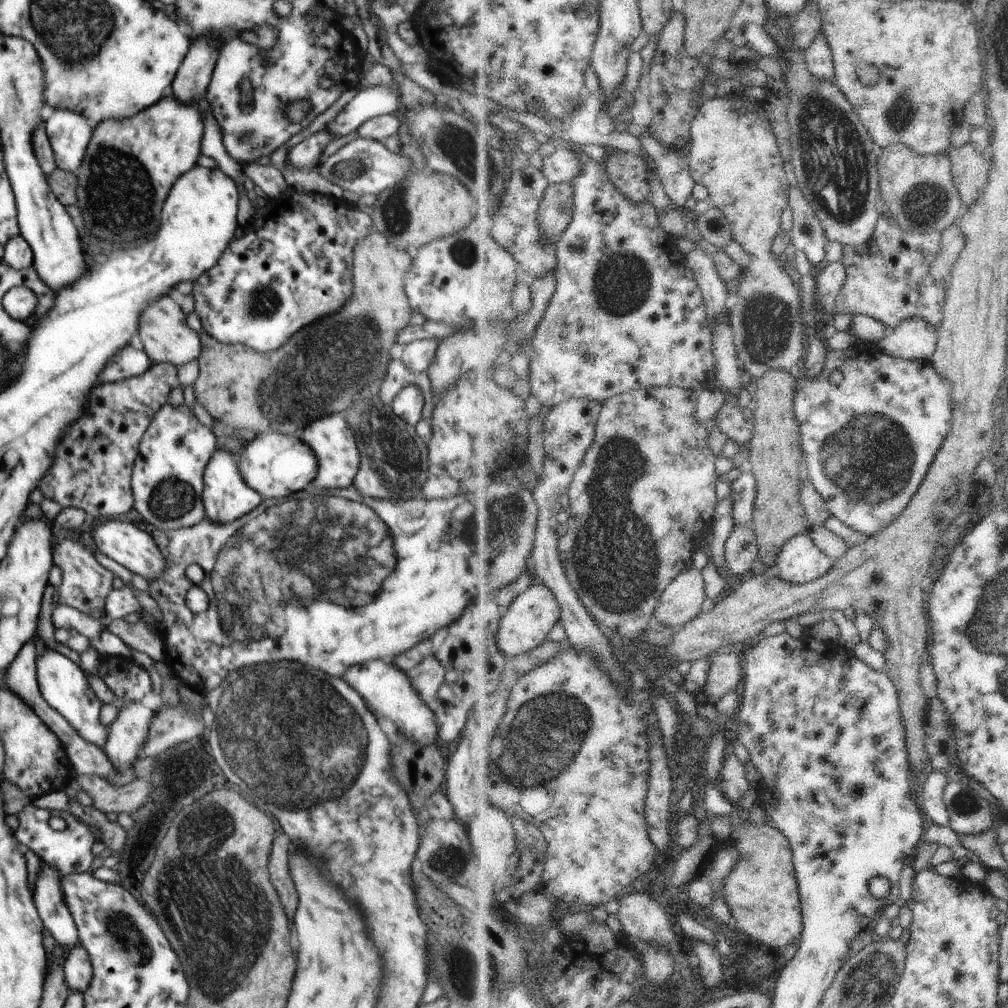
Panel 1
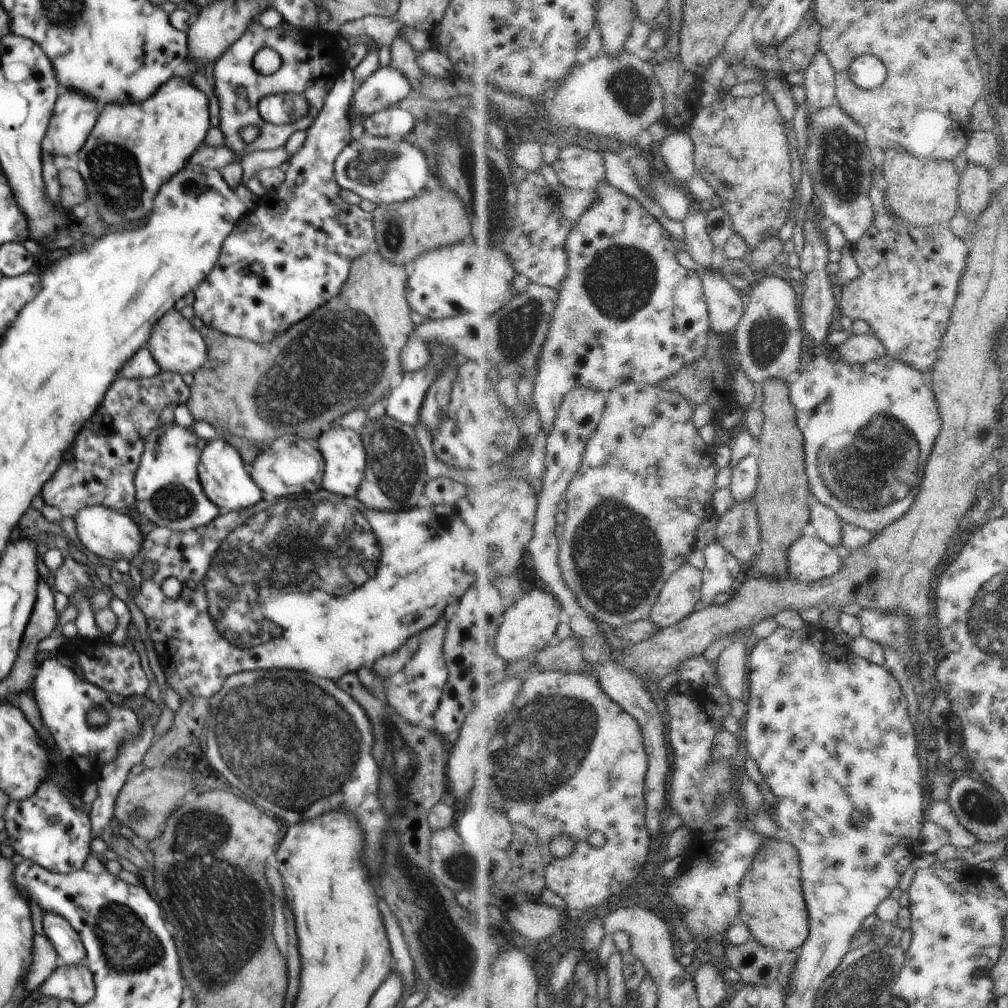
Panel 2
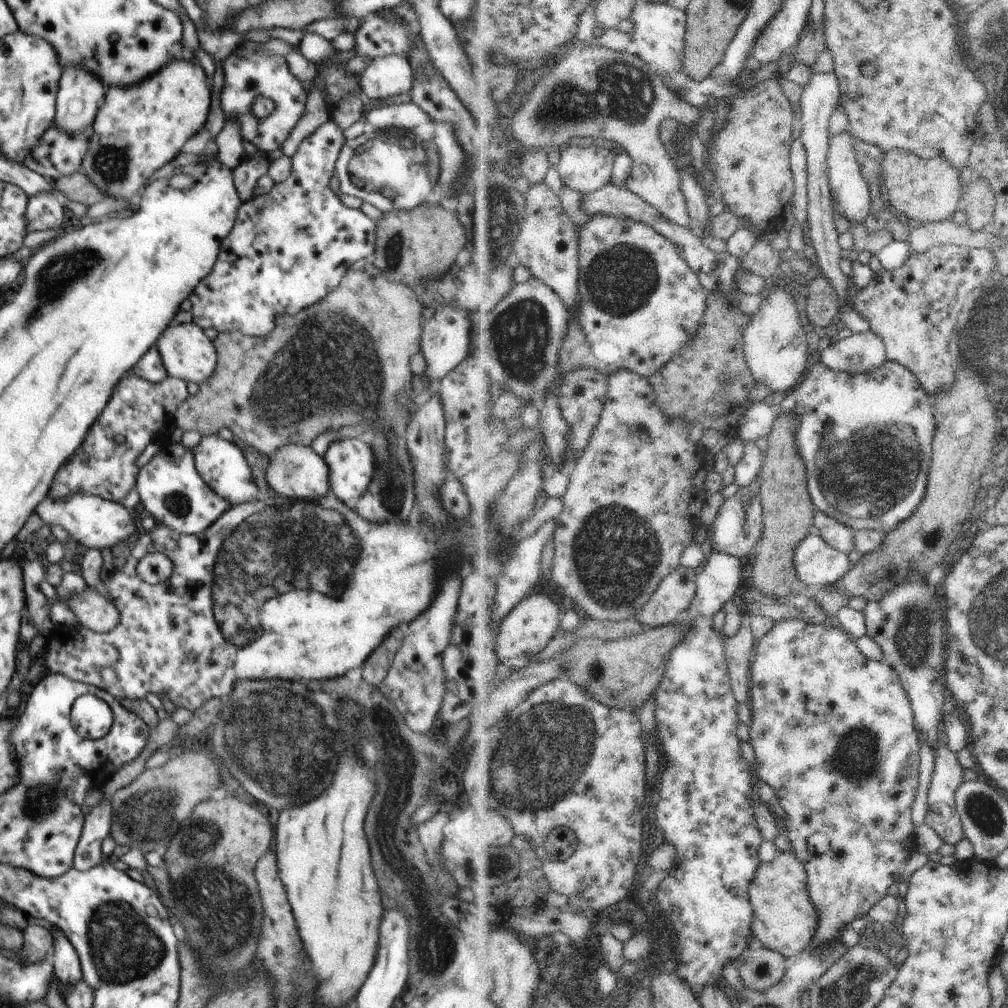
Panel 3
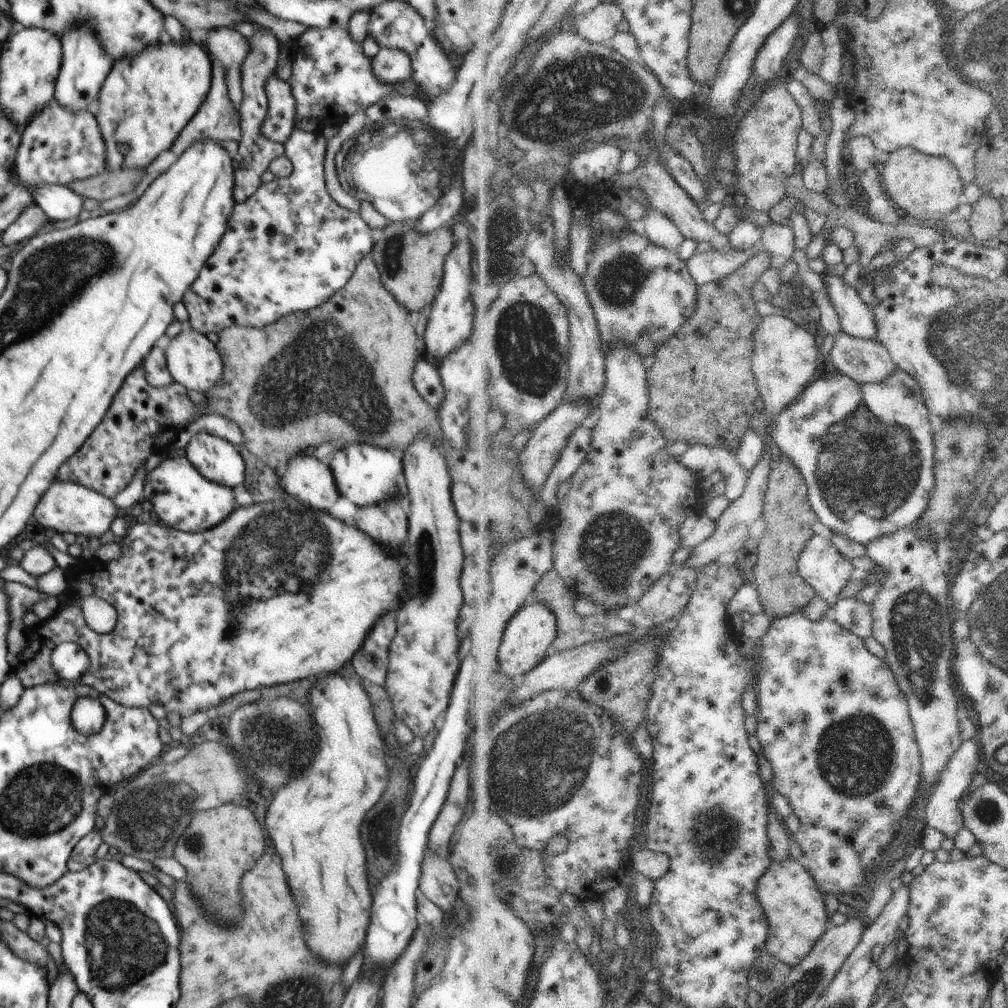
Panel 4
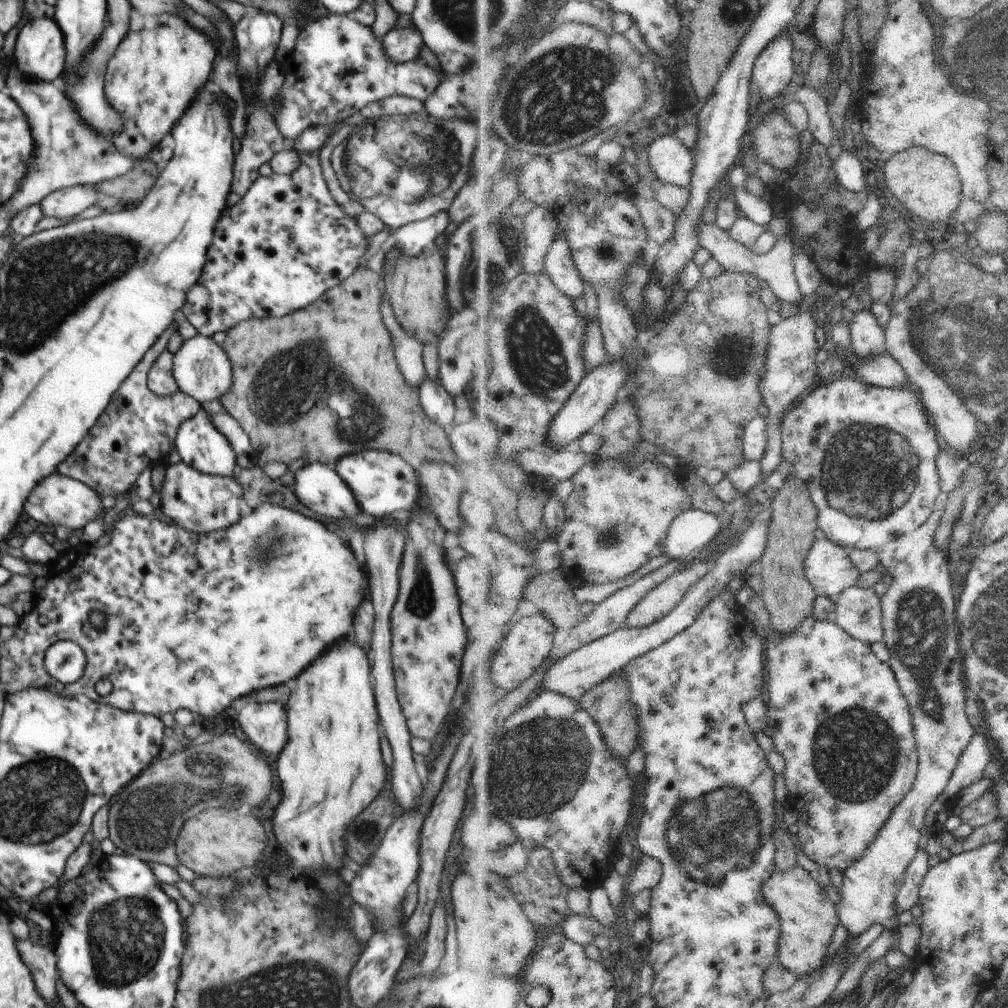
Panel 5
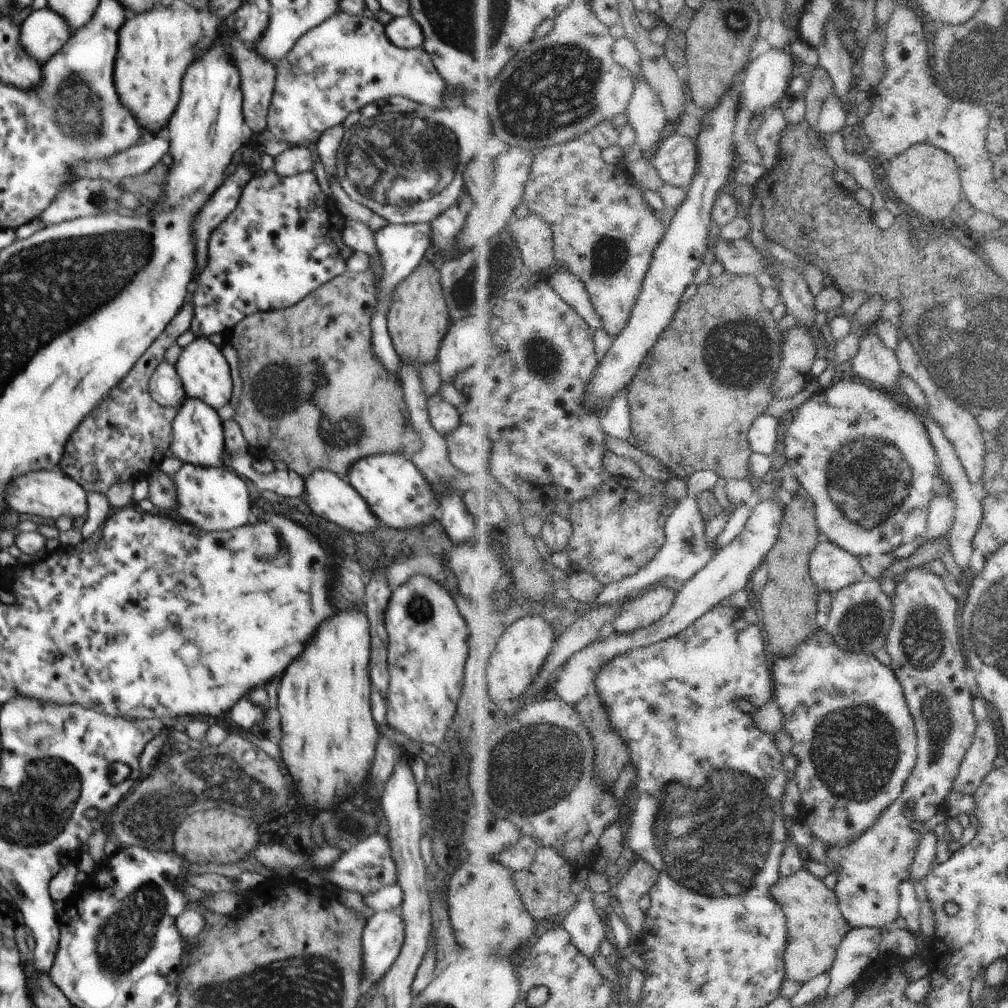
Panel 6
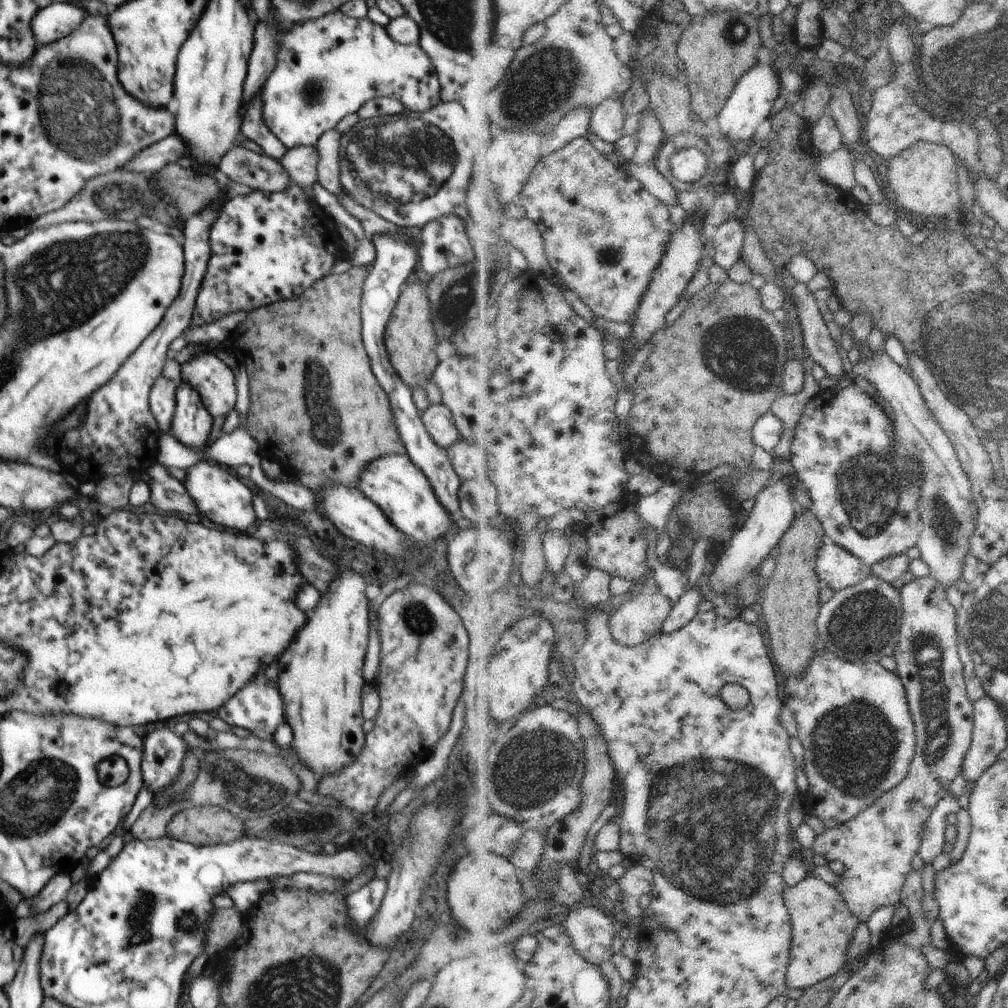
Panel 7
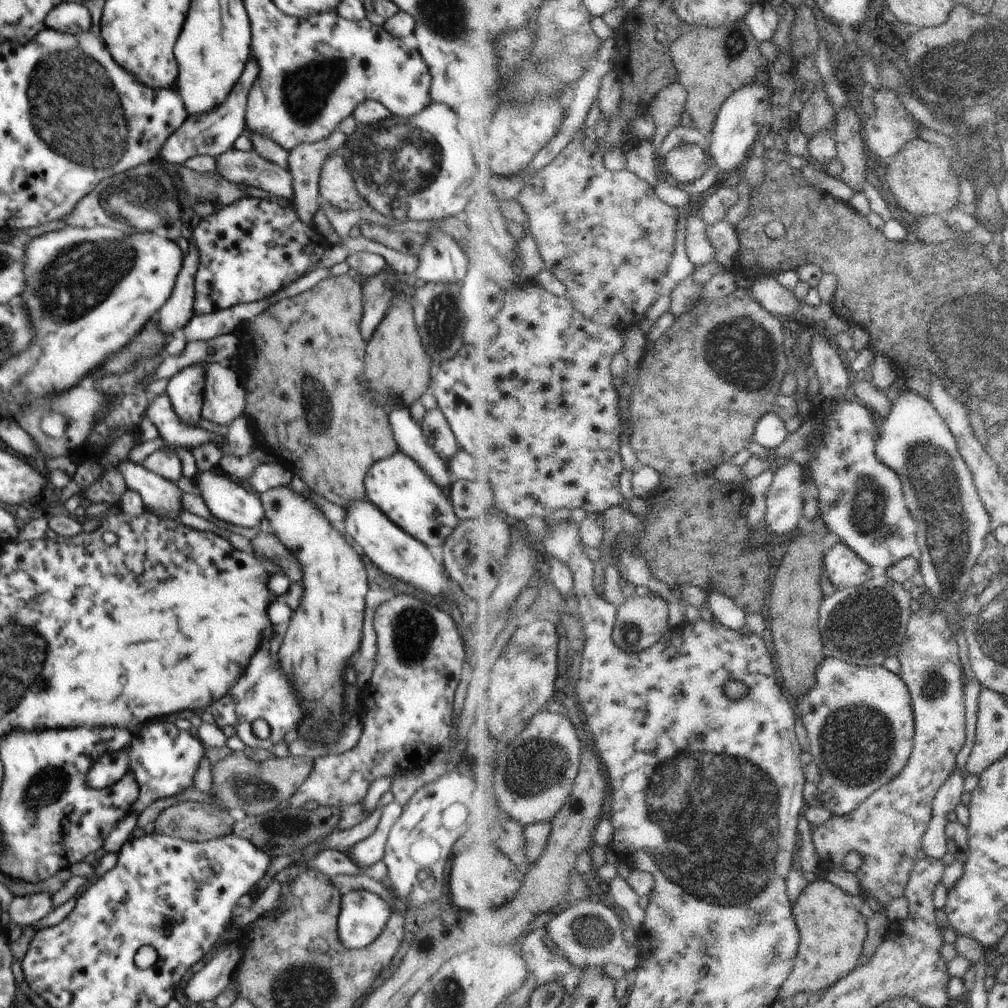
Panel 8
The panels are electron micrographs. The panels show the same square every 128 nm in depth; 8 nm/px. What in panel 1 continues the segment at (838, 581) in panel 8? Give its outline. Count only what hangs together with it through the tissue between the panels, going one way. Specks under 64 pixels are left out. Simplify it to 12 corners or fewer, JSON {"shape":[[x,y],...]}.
{"shape":[[805,533],[787,544],[775,572],[791,584],[826,576],[836,561]]}

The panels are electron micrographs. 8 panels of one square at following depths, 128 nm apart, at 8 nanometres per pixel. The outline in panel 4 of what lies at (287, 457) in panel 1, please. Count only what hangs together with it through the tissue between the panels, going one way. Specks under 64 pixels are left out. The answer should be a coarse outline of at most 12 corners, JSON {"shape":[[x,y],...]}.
{"shape":[[300,451],[279,483],[310,510],[340,497],[331,468]]}

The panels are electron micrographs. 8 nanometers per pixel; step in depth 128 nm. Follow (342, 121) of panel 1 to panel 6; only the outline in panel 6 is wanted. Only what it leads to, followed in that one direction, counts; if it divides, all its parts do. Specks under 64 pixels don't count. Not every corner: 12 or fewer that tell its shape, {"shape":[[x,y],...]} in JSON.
{"shape":[[410,16],[393,17],[386,36],[401,49],[423,46],[420,25]]}

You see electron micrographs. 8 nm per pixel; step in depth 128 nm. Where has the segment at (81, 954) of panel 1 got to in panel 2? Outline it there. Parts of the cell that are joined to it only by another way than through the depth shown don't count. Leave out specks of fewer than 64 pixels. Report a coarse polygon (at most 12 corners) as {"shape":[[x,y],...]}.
{"shape":[[85,961],[56,967],[31,997],[51,995],[81,1007],[95,982]]}

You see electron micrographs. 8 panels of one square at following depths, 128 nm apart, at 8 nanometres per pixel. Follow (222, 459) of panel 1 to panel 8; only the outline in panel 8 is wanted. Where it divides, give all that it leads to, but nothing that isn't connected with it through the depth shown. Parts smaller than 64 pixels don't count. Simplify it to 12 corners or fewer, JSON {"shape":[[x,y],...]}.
{"shape":[[205,369],[171,376],[165,393],[188,426],[202,420]]}

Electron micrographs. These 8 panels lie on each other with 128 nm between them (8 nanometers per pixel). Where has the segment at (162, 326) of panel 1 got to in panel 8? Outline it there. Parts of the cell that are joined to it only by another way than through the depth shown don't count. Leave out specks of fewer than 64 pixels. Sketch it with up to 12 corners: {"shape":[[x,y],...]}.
{"shape":[[205,363],[202,419],[228,428],[246,391],[226,364]]}

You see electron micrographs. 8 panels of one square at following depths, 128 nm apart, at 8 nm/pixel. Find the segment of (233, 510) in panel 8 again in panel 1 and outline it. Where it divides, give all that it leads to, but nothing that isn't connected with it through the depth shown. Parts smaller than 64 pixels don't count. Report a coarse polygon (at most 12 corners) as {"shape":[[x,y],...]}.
{"shape":[[162,406],[131,477],[133,508],[164,531],[208,521],[212,428]]}

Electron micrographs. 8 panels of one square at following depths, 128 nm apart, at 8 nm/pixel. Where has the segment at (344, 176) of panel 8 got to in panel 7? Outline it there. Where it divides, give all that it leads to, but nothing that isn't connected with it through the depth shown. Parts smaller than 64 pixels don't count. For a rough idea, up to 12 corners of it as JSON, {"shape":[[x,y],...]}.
{"shape":[[336,129],[320,135],[317,180],[336,196],[340,182],[340,138]]}

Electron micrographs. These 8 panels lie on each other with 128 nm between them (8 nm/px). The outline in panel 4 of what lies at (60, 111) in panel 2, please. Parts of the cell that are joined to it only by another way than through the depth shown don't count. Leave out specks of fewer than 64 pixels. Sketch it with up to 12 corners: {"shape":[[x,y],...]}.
{"shape":[[86,26],[62,36],[55,98],[88,111],[112,70]]}

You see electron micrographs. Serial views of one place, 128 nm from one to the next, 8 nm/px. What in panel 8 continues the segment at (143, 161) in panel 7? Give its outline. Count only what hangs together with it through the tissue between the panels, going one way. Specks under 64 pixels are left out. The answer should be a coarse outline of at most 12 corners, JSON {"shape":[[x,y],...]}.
{"shape":[[250,58],[228,100],[188,116],[158,159],[182,165],[217,157],[246,133],[247,98],[258,63]]}

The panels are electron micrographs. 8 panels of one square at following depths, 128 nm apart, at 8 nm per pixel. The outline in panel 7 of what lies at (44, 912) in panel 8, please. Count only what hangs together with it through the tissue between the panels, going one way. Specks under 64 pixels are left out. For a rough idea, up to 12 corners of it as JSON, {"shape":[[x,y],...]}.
{"shape":[[58,873],[29,901],[20,901],[16,918],[37,915],[66,899],[70,873]]}

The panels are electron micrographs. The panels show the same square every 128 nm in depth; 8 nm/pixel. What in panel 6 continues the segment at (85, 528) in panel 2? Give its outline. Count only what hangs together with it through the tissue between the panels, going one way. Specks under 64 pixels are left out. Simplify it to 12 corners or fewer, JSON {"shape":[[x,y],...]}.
{"shape":[[61,470],[16,478],[8,506],[35,520],[82,518],[86,491]]}

